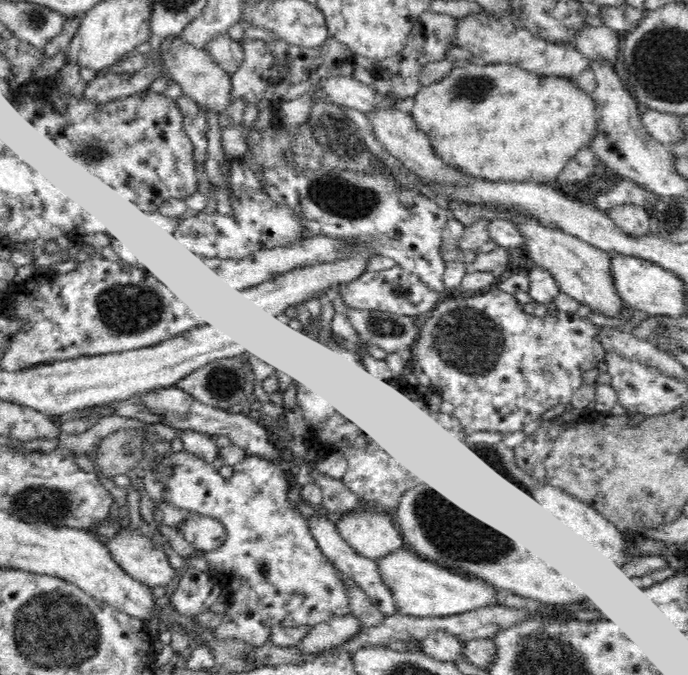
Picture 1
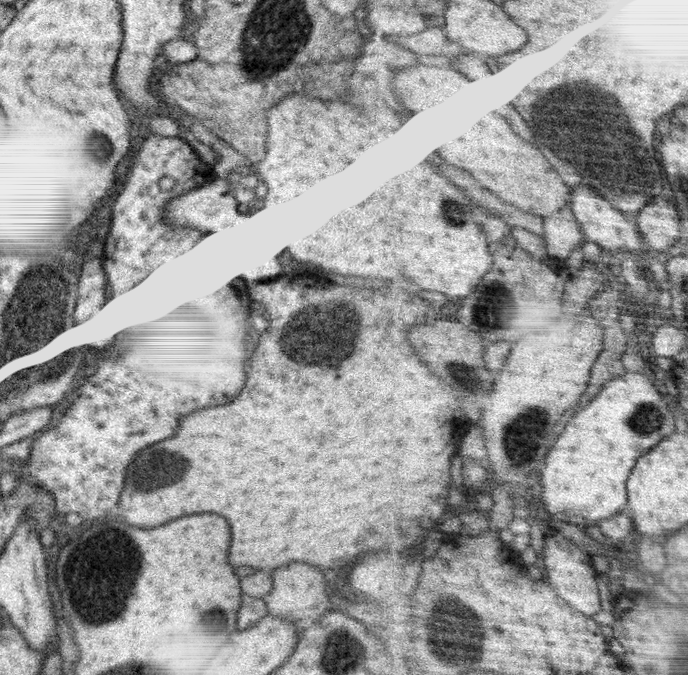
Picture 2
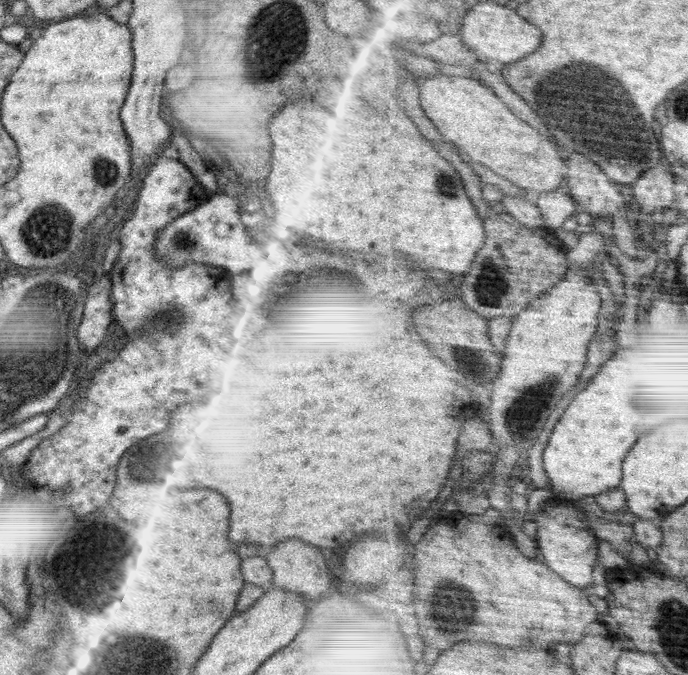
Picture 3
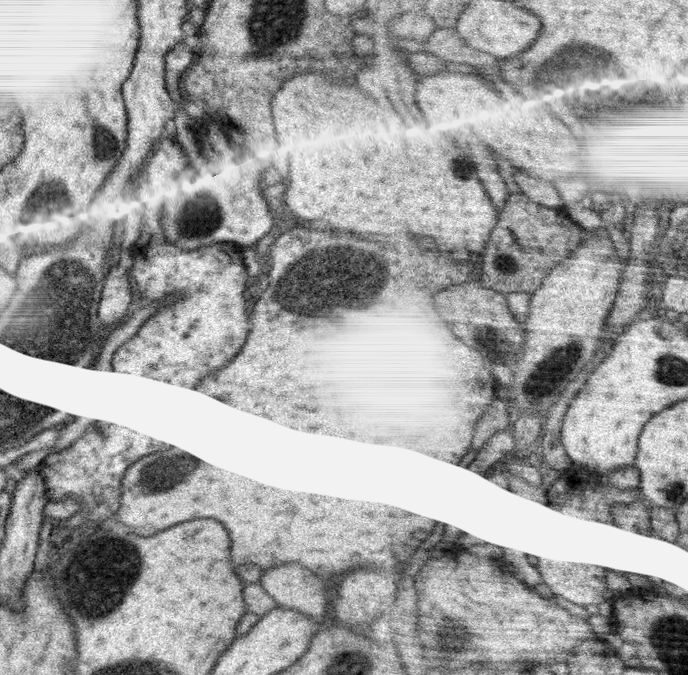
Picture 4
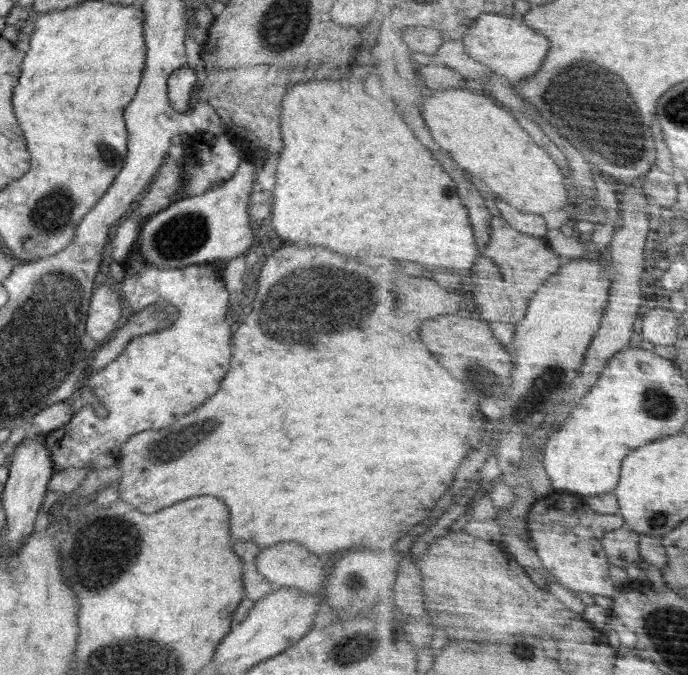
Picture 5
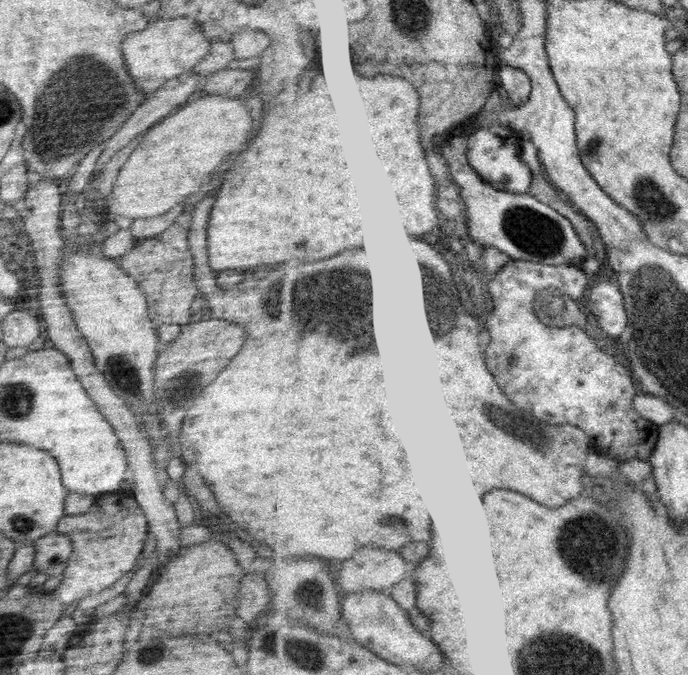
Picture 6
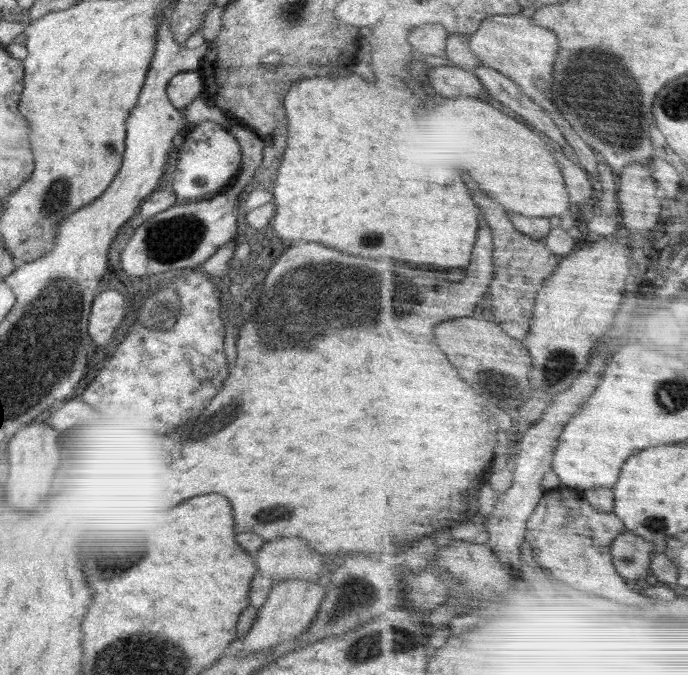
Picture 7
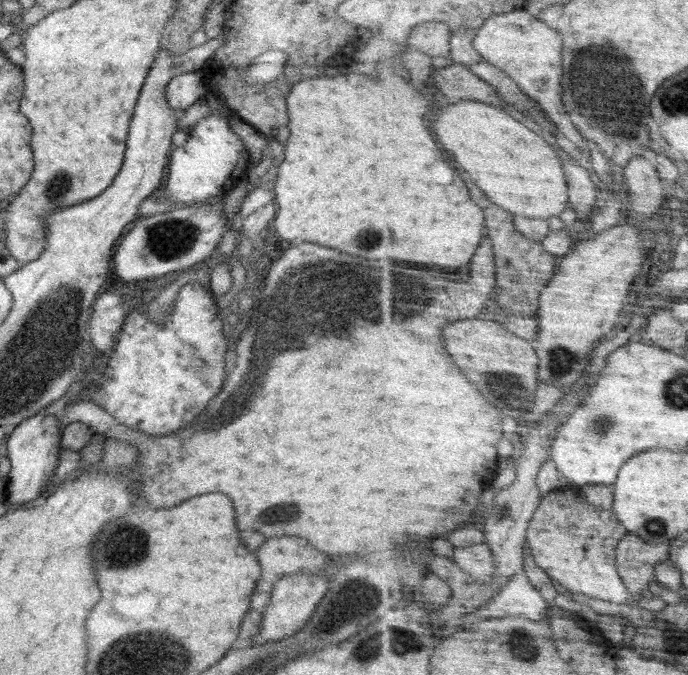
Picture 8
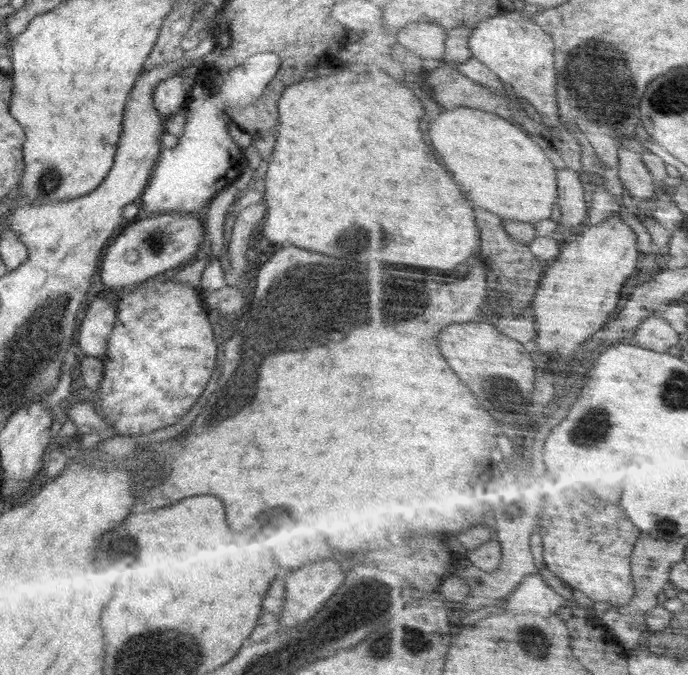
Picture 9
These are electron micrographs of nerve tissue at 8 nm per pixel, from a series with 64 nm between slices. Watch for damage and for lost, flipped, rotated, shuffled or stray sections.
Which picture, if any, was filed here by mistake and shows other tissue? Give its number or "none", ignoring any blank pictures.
1

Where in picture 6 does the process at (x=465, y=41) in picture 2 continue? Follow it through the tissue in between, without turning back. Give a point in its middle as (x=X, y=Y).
(x=159, y=51)

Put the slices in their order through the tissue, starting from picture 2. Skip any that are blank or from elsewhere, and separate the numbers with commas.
2, 3, 4, 5, 6, 7, 8, 9

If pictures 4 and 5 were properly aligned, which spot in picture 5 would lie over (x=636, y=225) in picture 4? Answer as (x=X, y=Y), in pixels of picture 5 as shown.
(x=617, y=255)

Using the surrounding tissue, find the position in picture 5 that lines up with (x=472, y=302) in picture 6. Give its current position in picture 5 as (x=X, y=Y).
(x=243, y=309)

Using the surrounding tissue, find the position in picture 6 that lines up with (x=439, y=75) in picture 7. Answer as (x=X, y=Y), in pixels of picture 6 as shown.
(x=236, y=78)

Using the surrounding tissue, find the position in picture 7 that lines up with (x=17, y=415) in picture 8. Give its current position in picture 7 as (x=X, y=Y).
(x=17, y=415)

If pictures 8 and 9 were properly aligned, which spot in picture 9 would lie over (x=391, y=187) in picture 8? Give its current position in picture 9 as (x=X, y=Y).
(x=380, y=189)

